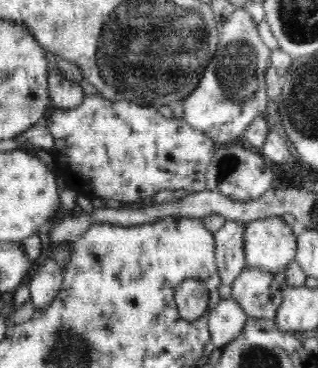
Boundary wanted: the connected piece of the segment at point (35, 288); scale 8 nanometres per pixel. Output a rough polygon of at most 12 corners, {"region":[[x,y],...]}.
{"region":[[50,256],[29,278],[30,301],[45,309],[63,283],[62,268]]}

